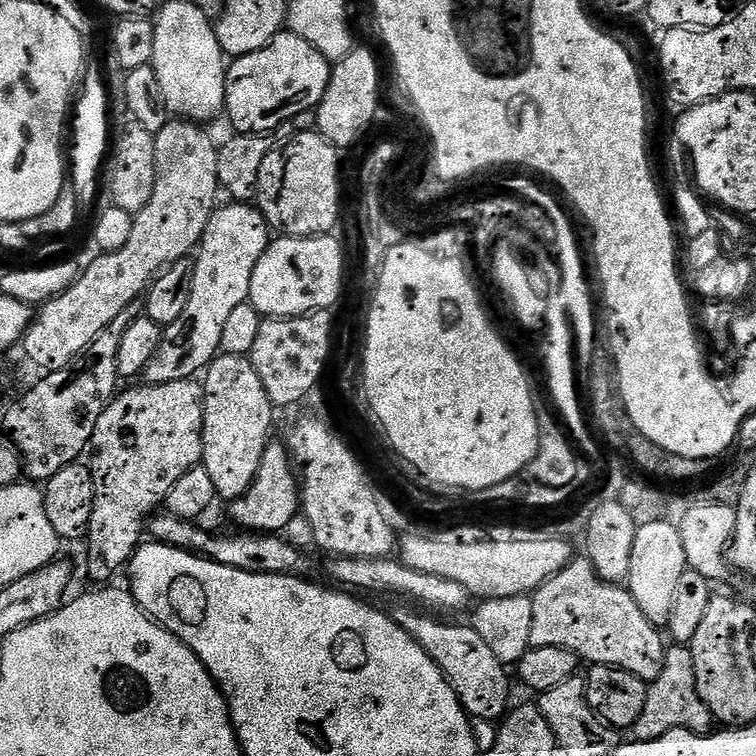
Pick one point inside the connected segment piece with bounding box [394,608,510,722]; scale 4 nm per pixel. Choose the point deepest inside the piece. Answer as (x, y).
(480, 680)

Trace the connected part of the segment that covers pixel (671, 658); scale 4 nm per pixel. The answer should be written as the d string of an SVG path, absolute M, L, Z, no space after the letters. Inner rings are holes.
M672 646L665 651L662 674L648 684L646 706L642 706L642 714L638 714L638 722L630 730L637 741L657 740L674 730L686 730L697 734L708 734L713 731L714 721L706 702L698 694L696 675L694 674L694 658L691 647Z

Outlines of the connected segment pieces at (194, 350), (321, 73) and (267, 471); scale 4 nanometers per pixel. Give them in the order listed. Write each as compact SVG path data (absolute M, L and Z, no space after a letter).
M228 202L228 205L217 207L206 222L206 228L200 243L194 252L192 265L192 285L190 286L190 302L186 302L186 310L182 310L182 318L178 322L167 325L163 329L164 337L159 337L150 362L144 367L143 379L149 384L165 384L179 380L191 380L199 377L212 363L212 359L220 352L222 329L226 326L230 314L238 306L248 300L250 278L254 274L254 266L258 258L267 250L270 243L270 229L260 209L248 202Z
M282 30L262 50L254 54L237 56L227 65L224 73L224 112L237 133L267 132L275 133L279 124L287 125L298 114L310 112L326 94L326 86L332 77L332 64L306 38L290 30Z
M269 443L248 493L231 501L233 522L252 534L283 533L283 528L298 516L298 476L292 473L292 468L294 464L287 447L283 443Z

